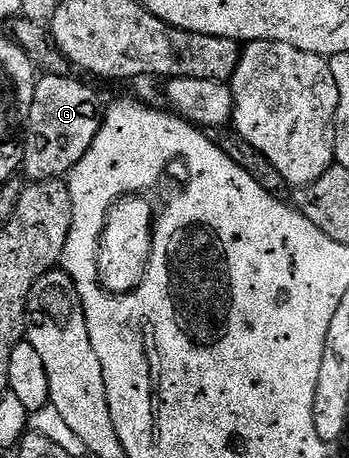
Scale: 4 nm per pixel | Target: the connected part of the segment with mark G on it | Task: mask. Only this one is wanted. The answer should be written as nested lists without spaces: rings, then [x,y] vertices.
[[[41,75],[36,81],[36,89],[34,90],[34,102],[30,106],[30,114],[28,115],[28,127],[24,130],[24,162],[22,165],[23,175],[28,175],[29,181],[37,180],[58,180],[67,177],[82,158],[82,154],[86,154],[86,150],[90,150],[90,142],[94,142],[94,138],[100,129],[102,119],[102,104],[100,108],[100,100],[96,97],[96,92],[88,84],[83,84],[80,80],[75,80],[75,75],[66,76],[50,76]]]

